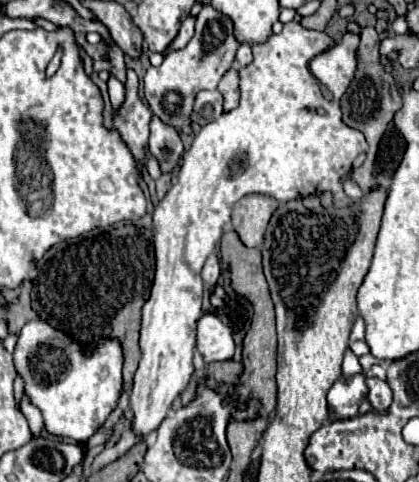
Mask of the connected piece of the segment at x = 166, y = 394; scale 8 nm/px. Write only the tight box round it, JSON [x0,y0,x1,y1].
[131,21,367,435]

